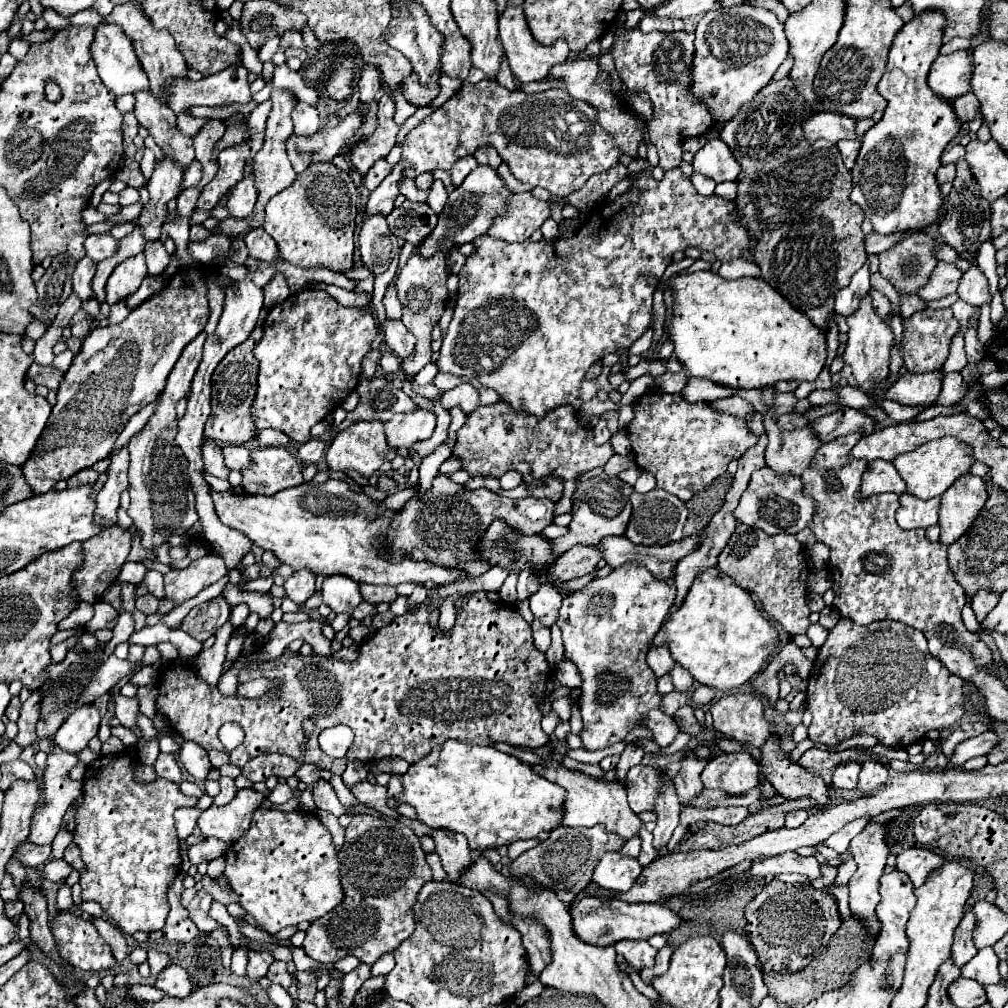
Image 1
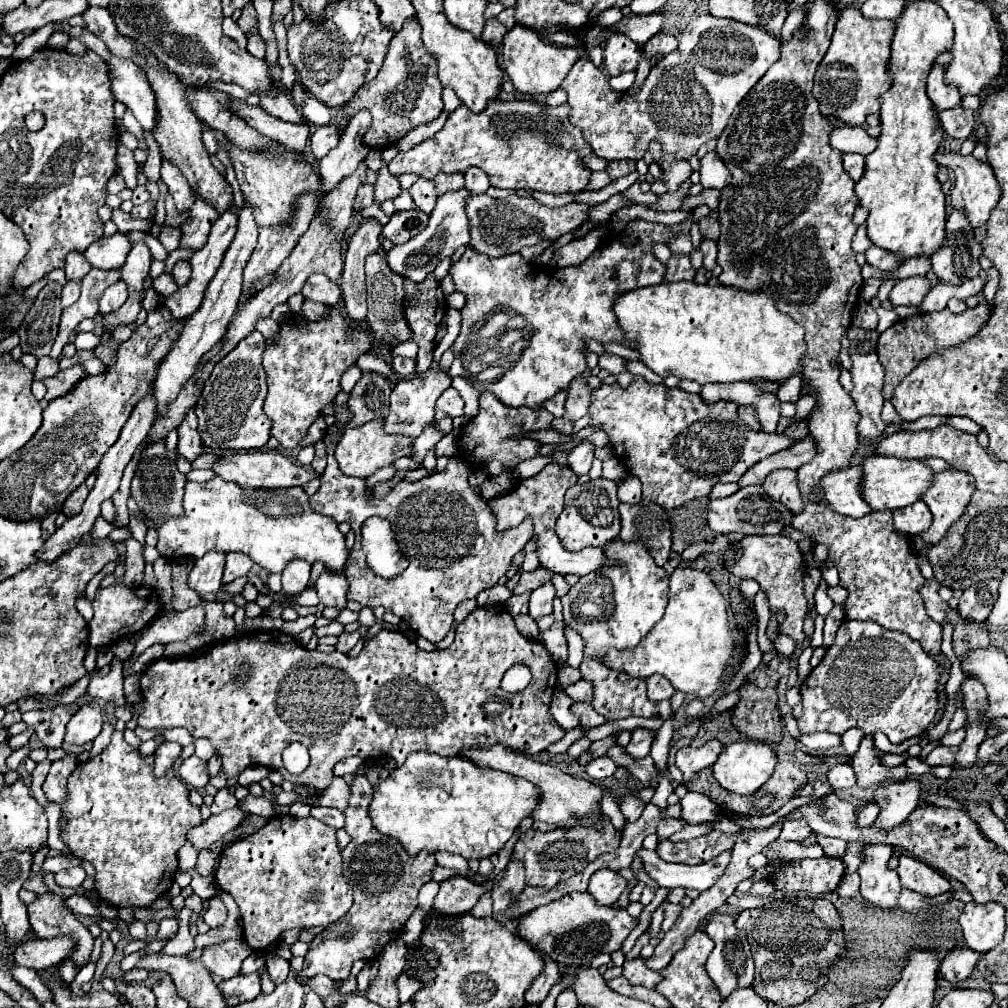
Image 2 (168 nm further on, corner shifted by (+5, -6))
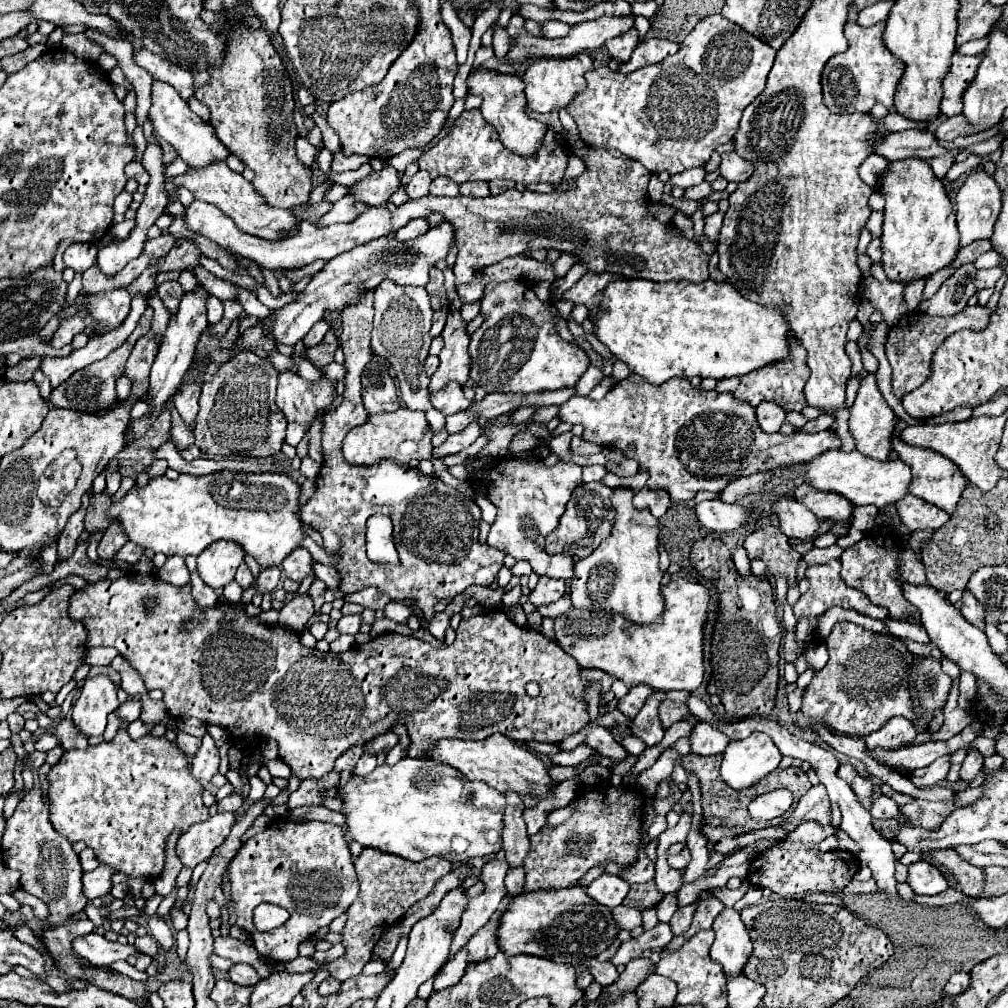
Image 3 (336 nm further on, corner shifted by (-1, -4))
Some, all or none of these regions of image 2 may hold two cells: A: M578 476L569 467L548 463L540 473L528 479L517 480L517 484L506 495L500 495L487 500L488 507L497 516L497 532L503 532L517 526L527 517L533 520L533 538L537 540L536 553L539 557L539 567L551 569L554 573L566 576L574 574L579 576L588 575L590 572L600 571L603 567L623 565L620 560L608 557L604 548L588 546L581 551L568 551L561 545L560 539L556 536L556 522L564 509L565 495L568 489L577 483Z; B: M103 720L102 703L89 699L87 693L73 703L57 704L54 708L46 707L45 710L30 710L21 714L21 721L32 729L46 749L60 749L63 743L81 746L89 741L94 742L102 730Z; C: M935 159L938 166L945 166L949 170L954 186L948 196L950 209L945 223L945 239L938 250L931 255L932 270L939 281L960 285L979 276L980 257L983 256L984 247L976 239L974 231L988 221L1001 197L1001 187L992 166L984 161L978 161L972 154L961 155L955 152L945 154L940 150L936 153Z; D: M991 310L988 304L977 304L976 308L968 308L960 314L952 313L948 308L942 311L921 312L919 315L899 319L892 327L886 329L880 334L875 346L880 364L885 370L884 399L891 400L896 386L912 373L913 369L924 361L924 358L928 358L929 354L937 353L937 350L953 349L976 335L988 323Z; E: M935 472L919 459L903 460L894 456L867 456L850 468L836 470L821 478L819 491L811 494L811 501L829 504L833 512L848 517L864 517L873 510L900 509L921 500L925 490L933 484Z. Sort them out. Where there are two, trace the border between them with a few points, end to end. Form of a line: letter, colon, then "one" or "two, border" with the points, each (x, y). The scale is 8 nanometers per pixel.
A: one
B: two, border (88, 699), (67, 720), (62, 738), (63, 742)
C: two, border (950, 208), (955, 207), (961, 210), (967, 216), (967, 221), (975, 229)
D: one
E: two, border (859, 461), (863, 472), (860, 491), (872, 510)

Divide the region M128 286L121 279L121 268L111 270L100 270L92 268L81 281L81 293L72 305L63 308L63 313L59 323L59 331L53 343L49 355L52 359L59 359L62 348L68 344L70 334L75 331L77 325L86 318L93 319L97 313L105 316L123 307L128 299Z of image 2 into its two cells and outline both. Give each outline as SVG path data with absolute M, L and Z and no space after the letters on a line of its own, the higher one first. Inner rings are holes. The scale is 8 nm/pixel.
M92 268L81 281L81 293L72 305L63 308L59 331L49 355L59 359L62 348L68 344L70 334L86 318L93 319L99 313L99 300L108 286L121 279L121 268L100 270Z
M119 279L104 290L104 294L99 300L99 312L103 316L116 312L120 307L123 307L128 296L128 286L125 285L124 280Z

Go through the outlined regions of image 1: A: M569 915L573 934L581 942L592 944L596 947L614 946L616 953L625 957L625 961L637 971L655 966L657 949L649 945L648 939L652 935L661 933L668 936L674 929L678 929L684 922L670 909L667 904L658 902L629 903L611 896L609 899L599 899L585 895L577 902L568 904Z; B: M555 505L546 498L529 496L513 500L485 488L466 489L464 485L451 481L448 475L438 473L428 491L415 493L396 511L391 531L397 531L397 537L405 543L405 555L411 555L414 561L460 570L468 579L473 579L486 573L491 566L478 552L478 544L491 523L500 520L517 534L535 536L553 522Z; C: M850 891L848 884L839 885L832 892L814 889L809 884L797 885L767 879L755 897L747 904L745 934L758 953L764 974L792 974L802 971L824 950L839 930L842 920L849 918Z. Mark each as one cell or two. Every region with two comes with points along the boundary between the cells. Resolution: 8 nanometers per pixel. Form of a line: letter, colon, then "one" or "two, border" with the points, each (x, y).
A: two, border (646, 940), (624, 939), (618, 940), (613, 945)
B: one
C: two, border (832, 892), (837, 901), (839, 916), (842, 919)

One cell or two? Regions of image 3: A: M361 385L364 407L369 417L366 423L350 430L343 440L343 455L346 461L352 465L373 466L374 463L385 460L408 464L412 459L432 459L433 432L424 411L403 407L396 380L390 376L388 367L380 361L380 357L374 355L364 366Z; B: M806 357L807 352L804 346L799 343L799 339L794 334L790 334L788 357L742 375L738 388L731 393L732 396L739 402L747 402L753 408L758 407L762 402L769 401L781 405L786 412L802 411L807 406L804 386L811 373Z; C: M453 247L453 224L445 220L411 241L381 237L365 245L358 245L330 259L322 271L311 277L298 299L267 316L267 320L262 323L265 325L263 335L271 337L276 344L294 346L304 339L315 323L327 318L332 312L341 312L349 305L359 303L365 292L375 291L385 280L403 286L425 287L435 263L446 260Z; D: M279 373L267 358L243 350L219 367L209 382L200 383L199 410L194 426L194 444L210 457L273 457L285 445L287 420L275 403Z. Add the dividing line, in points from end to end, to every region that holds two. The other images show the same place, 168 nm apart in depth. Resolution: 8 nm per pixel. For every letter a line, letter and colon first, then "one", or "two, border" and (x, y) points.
A: two, border (402, 407), (385, 411), (369, 415)
B: one
C: one
D: one

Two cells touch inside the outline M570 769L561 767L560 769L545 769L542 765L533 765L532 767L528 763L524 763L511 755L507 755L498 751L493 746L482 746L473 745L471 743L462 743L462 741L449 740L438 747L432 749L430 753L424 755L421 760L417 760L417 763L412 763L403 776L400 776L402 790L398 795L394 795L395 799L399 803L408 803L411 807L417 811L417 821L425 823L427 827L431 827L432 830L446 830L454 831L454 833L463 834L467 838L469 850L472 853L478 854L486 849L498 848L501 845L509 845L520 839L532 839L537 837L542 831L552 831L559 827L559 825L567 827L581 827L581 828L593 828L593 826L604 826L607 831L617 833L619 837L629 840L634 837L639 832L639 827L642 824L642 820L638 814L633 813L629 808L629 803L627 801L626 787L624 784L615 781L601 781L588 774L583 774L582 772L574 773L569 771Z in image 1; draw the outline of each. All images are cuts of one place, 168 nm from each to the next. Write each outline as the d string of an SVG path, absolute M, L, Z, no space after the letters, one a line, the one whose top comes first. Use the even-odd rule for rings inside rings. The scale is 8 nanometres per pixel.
M451 739L432 749L432 751L424 755L421 760L417 760L417 763L412 763L407 773L400 776L400 779L402 790L398 795L394 795L395 799L399 803L408 803L413 807L415 811L417 811L417 821L425 823L425 825L431 827L432 830L454 831L454 833L463 834L464 837L467 838L469 850L475 854L485 851L486 849L498 848L501 845L508 846L510 843L519 841L520 839L532 839L537 837L542 831L550 832L556 829L556 827L559 827L559 825L562 825L561 821L564 812L562 810L562 804L565 799L565 789L537 775L528 763L524 763L520 761L520 759L502 753L493 746L473 745L471 743L462 743L462 741Z
M533 765L533 771L565 789L563 800L563 817L561 823L567 827L593 828L593 826L604 826L607 831L617 833L619 837L629 840L639 832L642 820L638 814L633 813L627 801L626 787L615 781L601 781L582 772L574 773L570 769L545 769L542 765Z

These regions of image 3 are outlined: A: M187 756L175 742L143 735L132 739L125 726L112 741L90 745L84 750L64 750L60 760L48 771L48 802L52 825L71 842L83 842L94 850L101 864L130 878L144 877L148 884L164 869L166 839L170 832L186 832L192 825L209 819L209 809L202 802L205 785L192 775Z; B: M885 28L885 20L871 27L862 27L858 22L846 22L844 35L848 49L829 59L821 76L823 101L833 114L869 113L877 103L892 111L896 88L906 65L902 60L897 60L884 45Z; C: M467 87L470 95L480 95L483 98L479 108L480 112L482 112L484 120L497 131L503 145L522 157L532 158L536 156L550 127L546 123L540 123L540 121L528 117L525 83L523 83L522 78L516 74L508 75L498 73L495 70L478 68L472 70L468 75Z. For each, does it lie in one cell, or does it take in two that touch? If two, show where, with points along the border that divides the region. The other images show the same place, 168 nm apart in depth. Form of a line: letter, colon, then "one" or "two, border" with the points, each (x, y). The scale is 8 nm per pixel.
A: one
B: one
C: one

